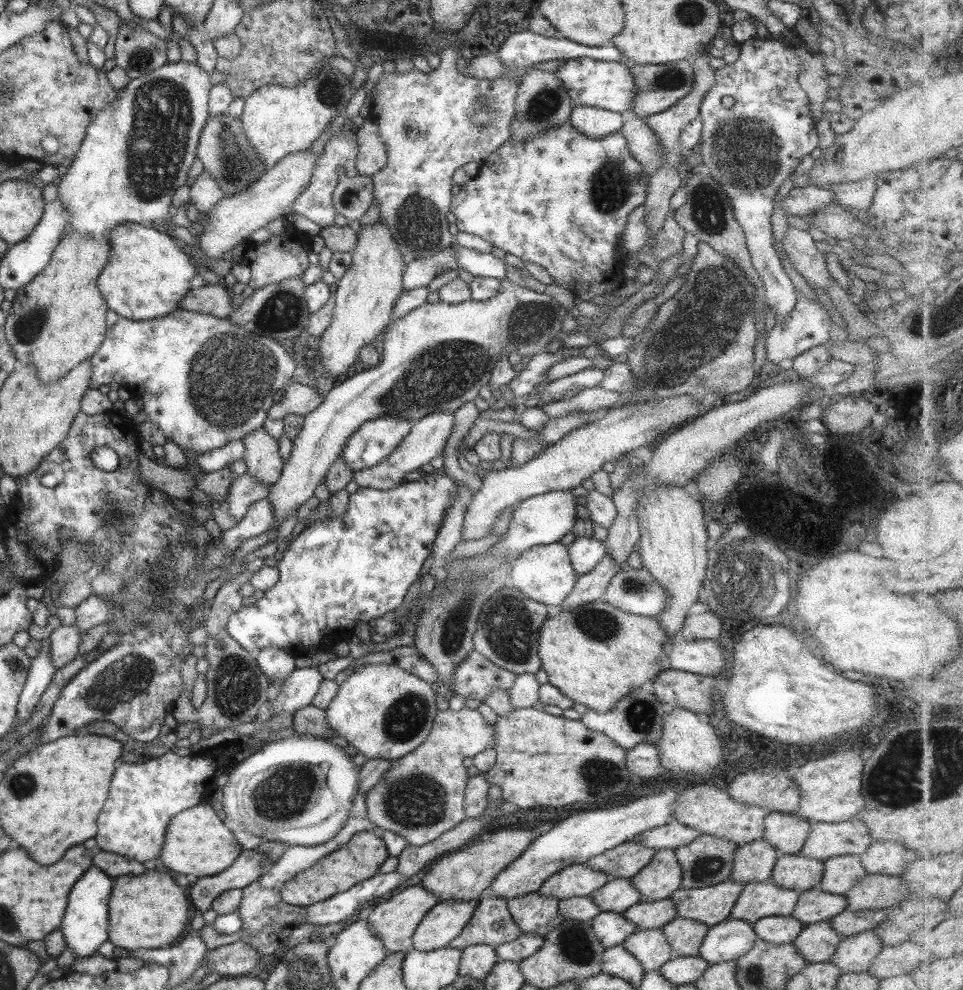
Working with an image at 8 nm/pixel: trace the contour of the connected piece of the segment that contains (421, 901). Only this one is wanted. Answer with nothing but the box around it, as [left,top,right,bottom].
[363,884,437,954]

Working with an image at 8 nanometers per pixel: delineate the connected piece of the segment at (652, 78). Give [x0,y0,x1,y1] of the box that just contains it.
[630,59,693,119]

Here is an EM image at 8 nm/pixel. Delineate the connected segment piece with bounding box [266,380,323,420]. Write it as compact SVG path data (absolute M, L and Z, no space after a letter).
M308 380L291 382L281 390L281 393L281 399L267 409L266 418L279 420L287 414L303 416L315 410L323 400L323 395L318 394Z

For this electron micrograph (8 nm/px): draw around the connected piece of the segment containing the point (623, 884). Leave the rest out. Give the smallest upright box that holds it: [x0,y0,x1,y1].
[590,879,639,913]

